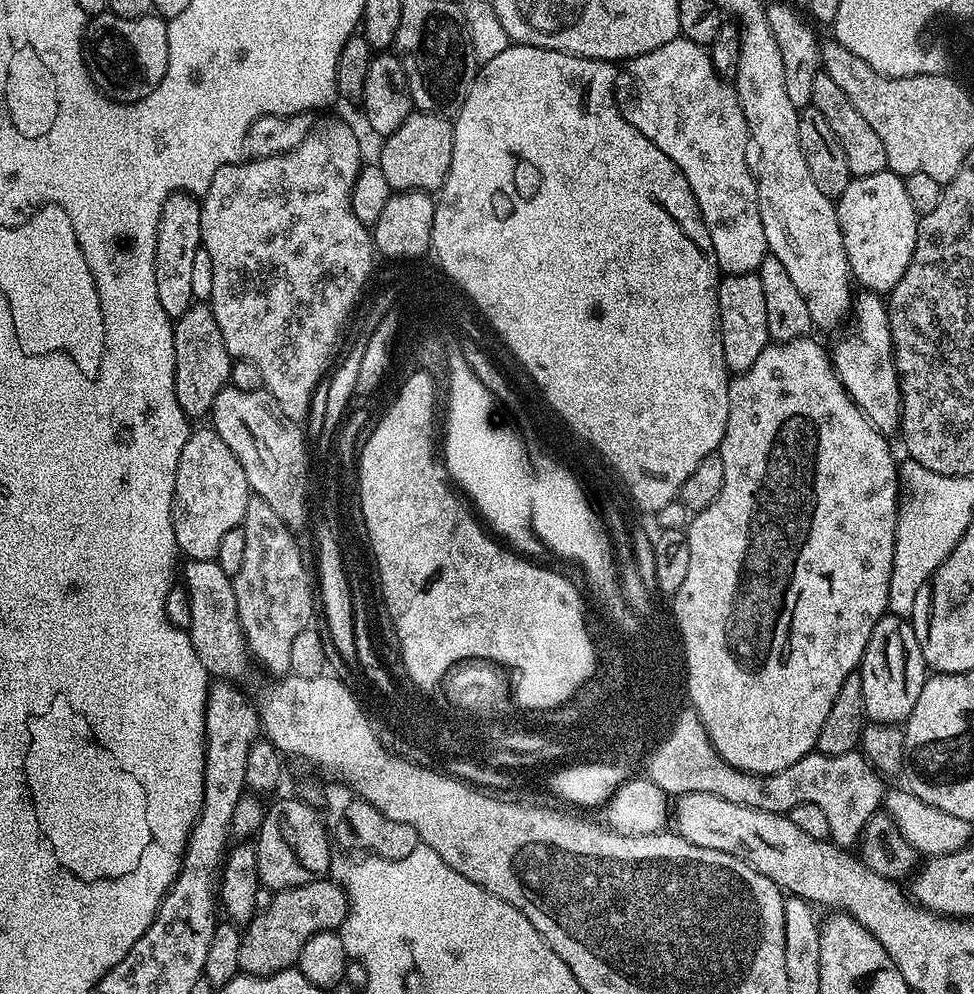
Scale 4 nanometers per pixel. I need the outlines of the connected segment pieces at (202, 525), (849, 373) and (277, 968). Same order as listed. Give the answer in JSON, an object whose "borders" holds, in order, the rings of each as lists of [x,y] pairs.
{"borders":[[[[205,426],[189,431],[186,446],[182,446],[182,458],[178,458],[178,474],[174,478],[174,494],[172,495],[172,525],[177,549],[189,560],[214,560],[218,554],[218,545],[230,530],[241,527],[246,514],[246,502],[250,489],[246,482],[246,470],[242,470],[242,462],[234,458],[234,450],[222,442],[215,428]]],[[[867,290],[861,291],[854,300],[851,324],[849,332],[841,331],[841,336],[830,344],[832,365],[846,394],[860,407],[864,417],[883,436],[891,437],[900,431],[902,394],[896,373],[896,359],[892,353],[892,331],[885,297]]],[[[325,878],[306,882],[302,886],[279,889],[267,901],[264,908],[259,909],[252,921],[243,925],[240,933],[240,949],[238,950],[238,962],[240,972],[249,976],[269,976],[275,972],[285,972],[299,961],[302,954],[302,946],[314,934],[339,929],[340,924],[348,913],[348,896],[335,879]]]]}

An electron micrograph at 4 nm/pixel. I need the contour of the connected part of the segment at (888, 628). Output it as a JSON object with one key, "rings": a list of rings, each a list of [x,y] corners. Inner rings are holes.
{"rings":[[[885,614],[874,626],[858,671],[862,678],[864,714],[869,721],[899,725],[908,719],[918,694],[922,694],[926,665],[916,631],[905,617]]]}

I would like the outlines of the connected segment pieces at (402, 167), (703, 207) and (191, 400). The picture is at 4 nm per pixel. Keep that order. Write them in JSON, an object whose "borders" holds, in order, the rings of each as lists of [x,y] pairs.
{"borders":[[[[413,110],[394,130],[394,134],[383,137],[378,163],[386,182],[398,192],[439,193],[443,188],[454,150],[453,121],[447,115],[438,112],[421,112]]],[[[677,38],[666,42],[666,46],[658,46],[658,50],[650,50],[627,61],[628,76],[636,91],[636,108],[640,111],[631,117],[631,121],[643,136],[654,141],[670,162],[678,166],[678,170],[682,170],[686,182],[690,182],[690,190],[694,190],[698,210],[706,222],[706,232],[710,234],[710,242],[714,242],[714,254],[721,273],[733,276],[756,272],[764,257],[769,255],[769,250],[766,230],[762,230],[757,177],[753,165],[752,168],[748,165],[750,137],[744,107],[740,105],[735,87],[716,73],[713,57],[708,56],[708,52],[705,45]]],[[[194,302],[186,314],[175,317],[171,330],[174,338],[174,394],[178,398],[178,406],[182,406],[189,418],[207,417],[211,413],[214,398],[229,383],[228,375],[234,359],[226,350],[226,342],[222,342],[222,330],[218,330],[218,318],[214,318],[211,303]]]]}

